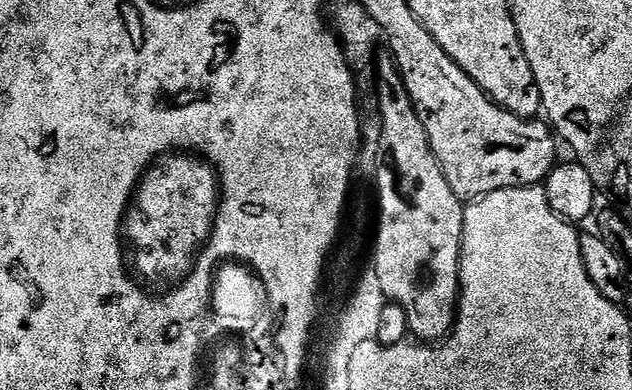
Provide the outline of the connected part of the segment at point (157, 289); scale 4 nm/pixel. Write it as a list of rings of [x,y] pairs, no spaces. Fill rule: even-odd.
[[[174,144],[164,147],[162,152],[154,152],[146,164],[133,170],[131,180],[134,184],[124,192],[120,214],[112,225],[118,261],[126,281],[138,288],[146,300],[170,300],[174,292],[182,292],[194,280],[210,244],[214,244],[214,236],[218,236],[218,220],[222,219],[222,208],[226,208],[222,164],[216,163],[214,157],[200,154],[200,146]]]

